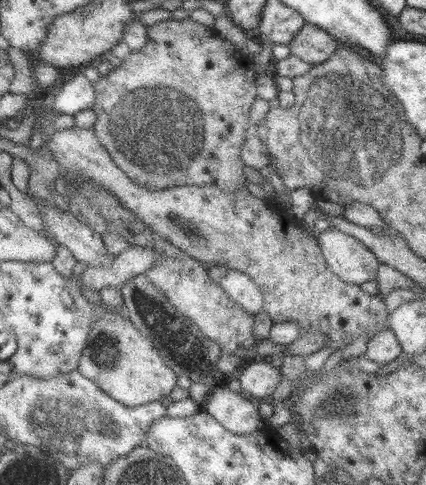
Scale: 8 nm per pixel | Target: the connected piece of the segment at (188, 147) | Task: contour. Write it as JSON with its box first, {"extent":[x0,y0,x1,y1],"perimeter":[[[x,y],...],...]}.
{"extent":[92,18,257,192],"perimeter":[[[169,18],[167,21],[152,24],[148,27],[148,43],[143,49],[132,51],[119,66],[115,66],[108,74],[101,75],[94,83],[96,91],[96,103],[92,110],[97,116],[97,121],[92,130],[95,132],[100,144],[109,152],[113,161],[127,174],[135,183],[143,185],[147,189],[167,189],[182,185],[209,185],[217,184],[224,192],[235,192],[235,190],[247,187],[248,180],[245,174],[247,165],[240,157],[240,151],[246,138],[249,137],[251,128],[250,110],[257,99],[257,72],[253,63],[253,56],[240,53],[233,43],[223,40],[214,27],[206,27],[190,18],[181,21],[174,21]]]}

